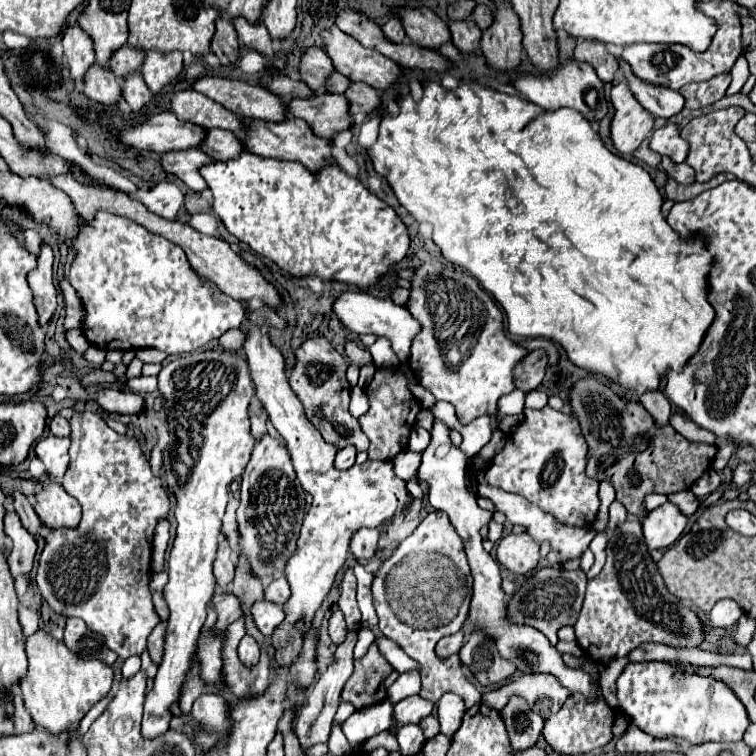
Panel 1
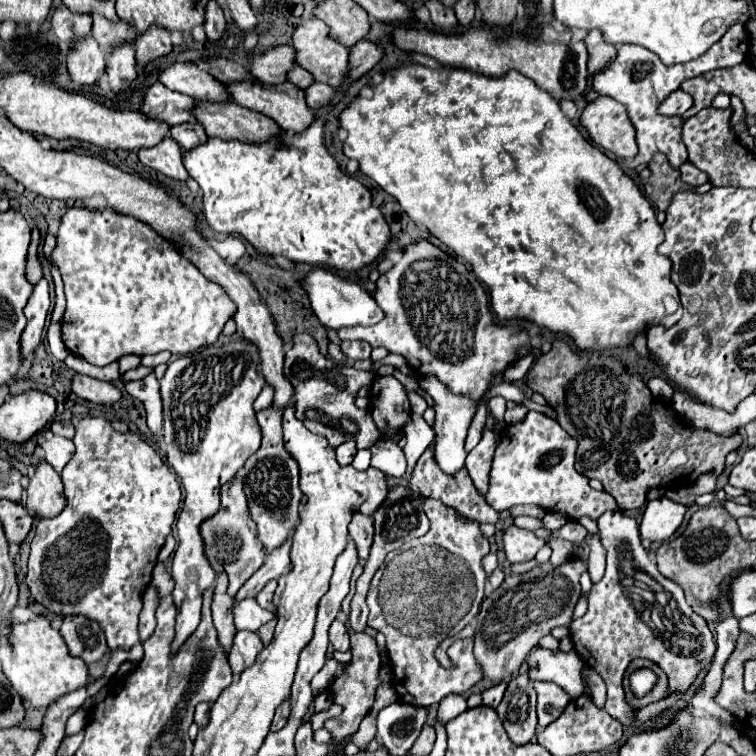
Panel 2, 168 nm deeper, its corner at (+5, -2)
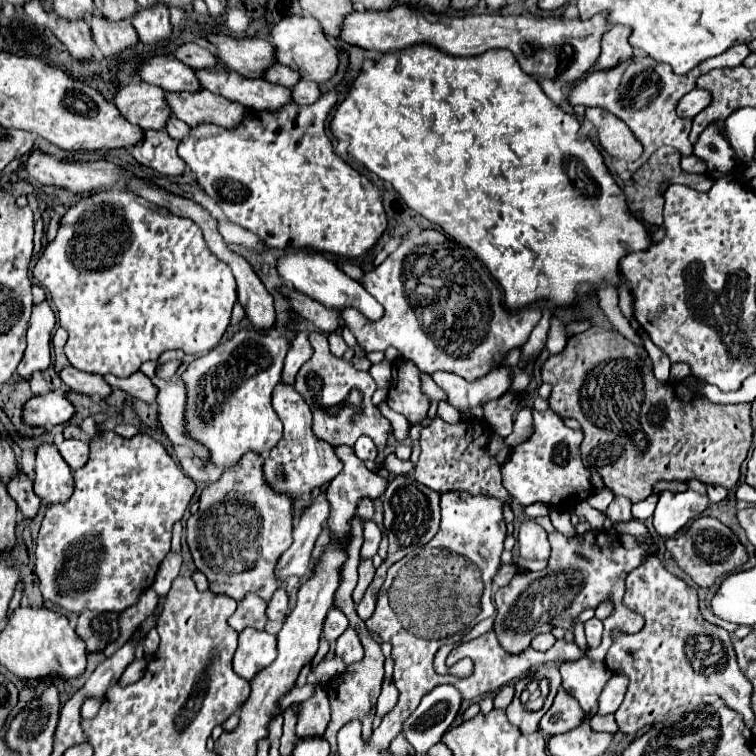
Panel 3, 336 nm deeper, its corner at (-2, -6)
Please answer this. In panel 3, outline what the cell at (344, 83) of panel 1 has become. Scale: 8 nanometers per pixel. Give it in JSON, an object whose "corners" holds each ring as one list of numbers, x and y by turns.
{"corners":[[273,65,267,73,265,79,283,87,295,87,295,83,299,83,299,75,295,75,295,71,291,71,291,67,283,67,283,65]]}

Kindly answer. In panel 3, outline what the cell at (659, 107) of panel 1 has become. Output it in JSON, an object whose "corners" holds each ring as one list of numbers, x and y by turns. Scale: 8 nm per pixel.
{"corners":[[693,89,689,91,677,105,679,117,695,117,699,111,703,111,711,103,711,95,705,89]]}

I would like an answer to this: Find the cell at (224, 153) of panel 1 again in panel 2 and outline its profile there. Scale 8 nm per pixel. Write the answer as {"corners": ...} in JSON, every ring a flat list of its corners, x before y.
{"corners":[[182,123,178,127,170,127,170,137,178,141,182,149,194,149,198,143,204,143,208,139,200,123]]}

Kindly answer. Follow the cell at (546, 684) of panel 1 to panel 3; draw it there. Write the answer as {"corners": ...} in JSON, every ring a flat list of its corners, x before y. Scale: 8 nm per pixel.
{"corners":[[559,689,551,709,543,715,539,727,547,735,557,735,557,733,575,729,577,725,581,725,583,719,585,719,585,715,583,715,583,709,579,707,579,703,569,693]]}

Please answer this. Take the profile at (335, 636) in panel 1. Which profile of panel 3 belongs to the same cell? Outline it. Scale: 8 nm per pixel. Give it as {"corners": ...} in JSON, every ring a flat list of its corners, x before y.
{"corners":[[347,627,345,633,337,639,337,647,335,647,337,657,341,657,347,665,357,663,363,659,363,647,359,643,359,637,355,633,353,627]]}

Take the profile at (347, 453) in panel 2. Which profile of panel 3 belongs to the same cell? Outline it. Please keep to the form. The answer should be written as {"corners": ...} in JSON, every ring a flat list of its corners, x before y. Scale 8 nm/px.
{"corners":[[365,435,355,443,353,449,355,449,355,455,361,461,375,461,375,457,377,457,377,449,375,449,373,441,369,437,365,437]]}

